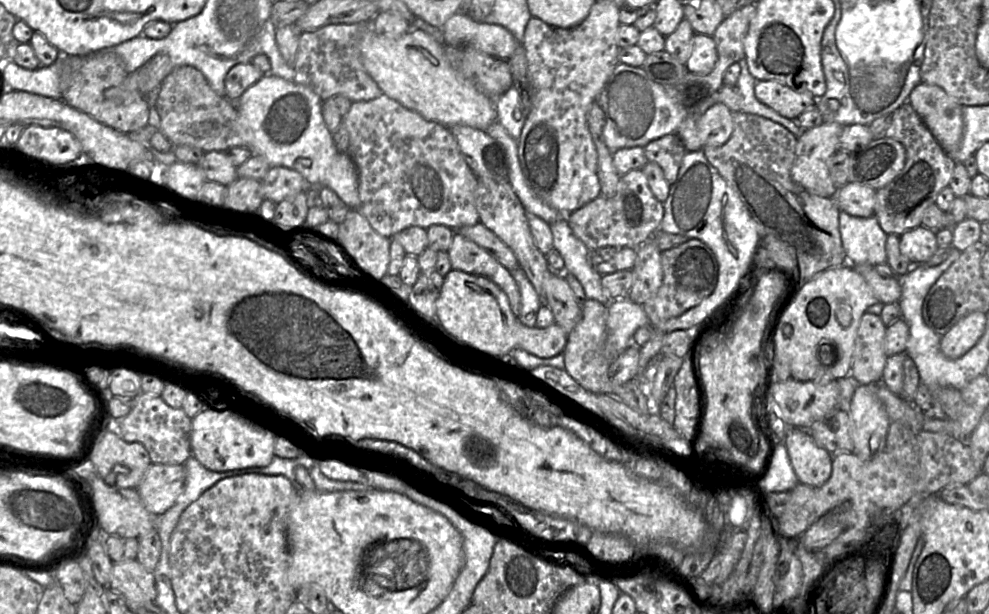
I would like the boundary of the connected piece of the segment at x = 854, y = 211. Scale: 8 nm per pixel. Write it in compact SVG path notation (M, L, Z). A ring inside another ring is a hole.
M848 182L836 190L833 199L840 211L854 217L868 218L874 216L876 191L857 182Z

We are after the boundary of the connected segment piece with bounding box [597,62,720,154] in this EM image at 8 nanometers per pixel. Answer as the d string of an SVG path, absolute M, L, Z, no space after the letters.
M618 63L597 97L604 113L603 138L613 154L621 148L645 147L649 142L670 133L676 133L688 115L703 115L720 102L719 91L692 108L686 108L670 96L666 87L652 80L640 67Z

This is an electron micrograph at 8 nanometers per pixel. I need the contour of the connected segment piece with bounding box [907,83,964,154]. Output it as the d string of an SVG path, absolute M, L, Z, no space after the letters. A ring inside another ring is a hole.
M919 83L907 101L947 154L959 149L964 122L962 105L955 98L938 86Z

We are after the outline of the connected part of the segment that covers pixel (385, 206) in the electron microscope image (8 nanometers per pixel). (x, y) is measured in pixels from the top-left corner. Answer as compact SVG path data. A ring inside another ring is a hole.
M384 93L369 101L352 102L349 111L342 117L342 123L349 134L347 153L351 157L358 173L360 205L358 209L351 210L359 210L378 234L386 238L392 238L394 234L408 227L427 229L432 225L444 225L453 230L458 230L464 226L473 226L479 222L479 214L474 200L474 192L477 188L478 179L462 156L458 143L450 132L449 127L425 119L420 114L409 110Z

